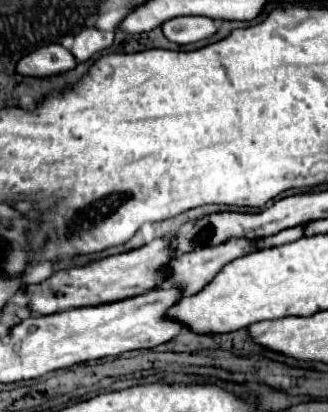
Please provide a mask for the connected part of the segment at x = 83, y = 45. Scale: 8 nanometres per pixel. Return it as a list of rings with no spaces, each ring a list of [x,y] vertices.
[[[86,27],[76,35],[70,51],[76,57],[76,61],[82,63],[82,61],[90,59],[94,53],[110,47],[112,41],[114,41],[114,31],[100,31],[94,27]]]

